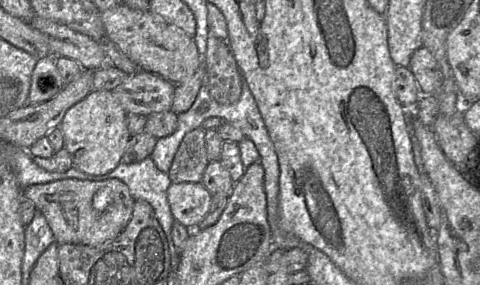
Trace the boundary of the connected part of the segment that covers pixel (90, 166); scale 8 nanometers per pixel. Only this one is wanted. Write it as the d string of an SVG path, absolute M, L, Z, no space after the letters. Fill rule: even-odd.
M92 90L71 107L59 127L64 148L70 153L73 166L90 175L104 175L113 171L122 161L132 136L127 127L128 114L110 90Z

